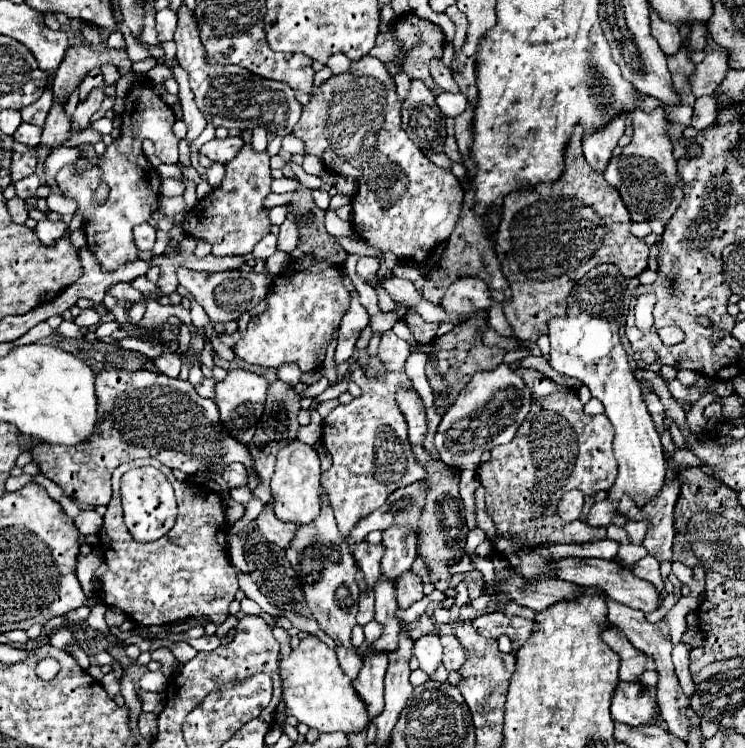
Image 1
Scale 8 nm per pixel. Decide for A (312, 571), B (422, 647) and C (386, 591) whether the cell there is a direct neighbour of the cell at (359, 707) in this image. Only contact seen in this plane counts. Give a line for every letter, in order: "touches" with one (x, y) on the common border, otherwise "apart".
A: touches (340, 665)
B: apart
C: apart

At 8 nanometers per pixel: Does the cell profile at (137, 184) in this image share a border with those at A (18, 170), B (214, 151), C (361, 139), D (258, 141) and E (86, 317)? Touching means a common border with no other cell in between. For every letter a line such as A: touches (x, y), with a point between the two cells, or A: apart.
A: apart
B: apart
C: apart
D: apart
E: apart

